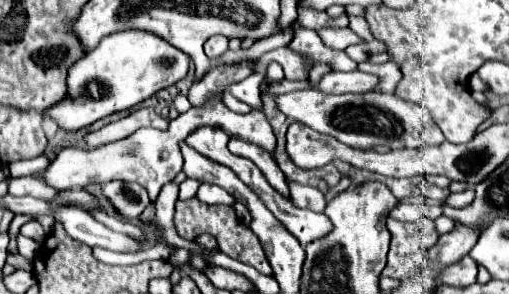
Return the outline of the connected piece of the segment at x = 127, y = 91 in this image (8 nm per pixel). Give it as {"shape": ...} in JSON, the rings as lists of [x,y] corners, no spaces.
{"shape":[[[113,33],[101,39],[93,53],[85,53],[69,67],[67,95],[59,103],[49,107],[45,115],[51,117],[61,129],[77,131],[93,125],[107,115],[131,109],[157,91],[175,85],[187,75],[187,69],[189,57],[153,33]]]}

